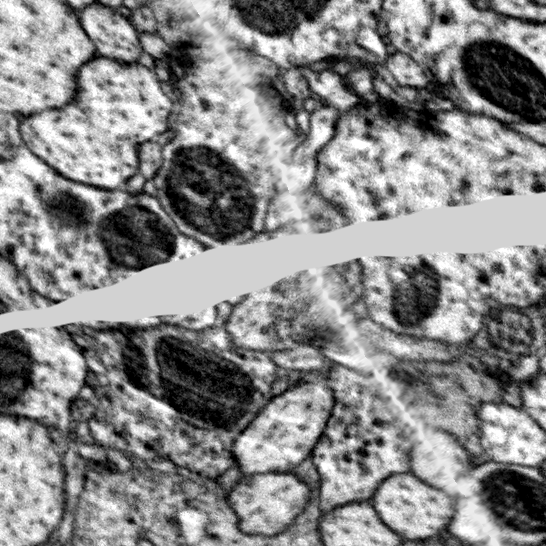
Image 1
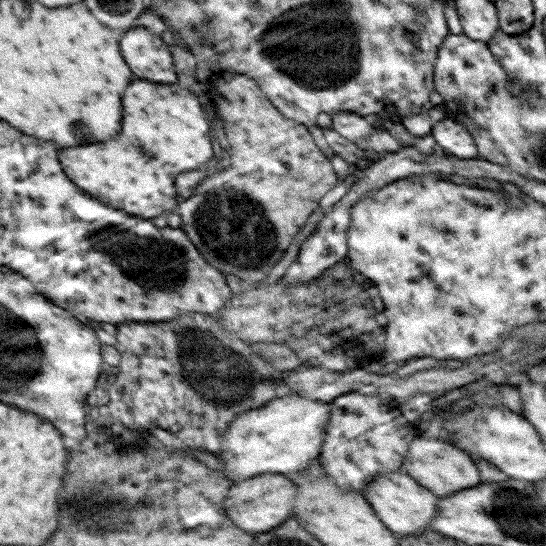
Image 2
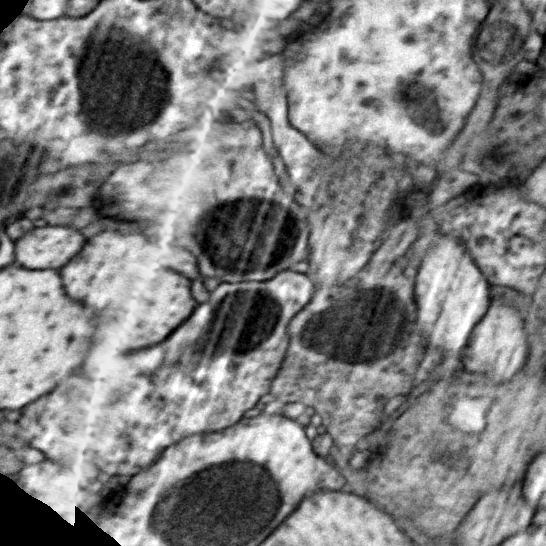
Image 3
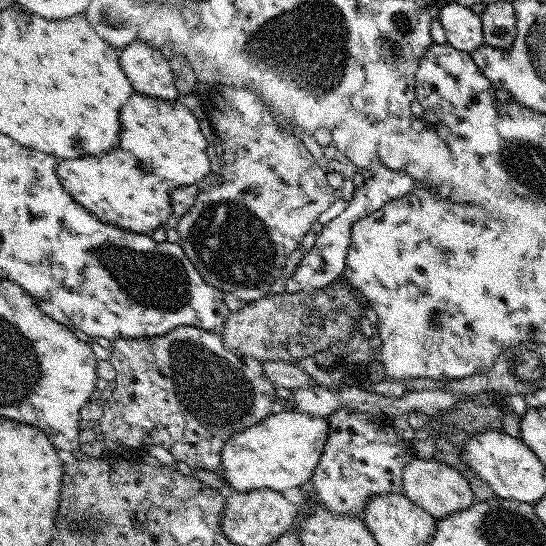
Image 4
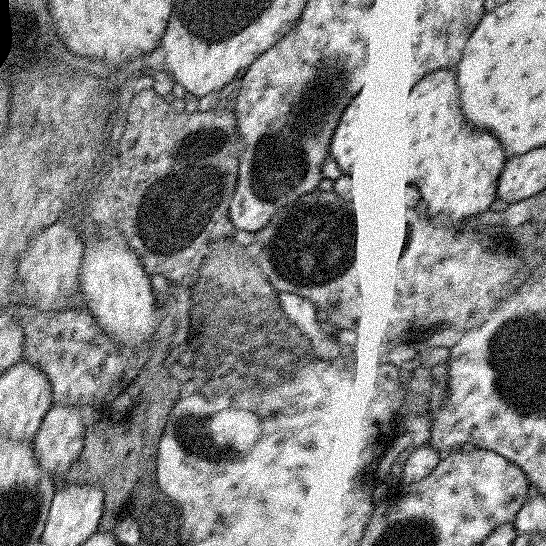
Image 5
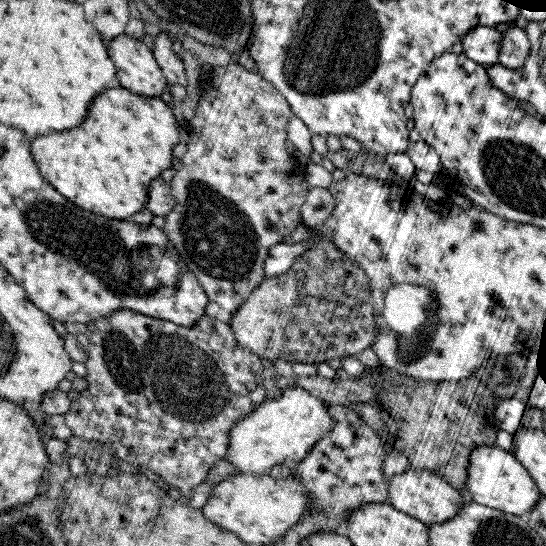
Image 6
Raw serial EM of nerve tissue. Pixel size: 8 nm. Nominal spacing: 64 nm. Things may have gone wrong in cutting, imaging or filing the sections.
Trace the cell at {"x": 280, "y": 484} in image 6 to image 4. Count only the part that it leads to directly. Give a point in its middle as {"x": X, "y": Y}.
{"x": 252, "y": 521}

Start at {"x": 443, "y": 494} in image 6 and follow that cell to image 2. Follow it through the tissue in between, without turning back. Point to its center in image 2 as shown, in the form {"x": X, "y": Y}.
{"x": 442, "y": 469}

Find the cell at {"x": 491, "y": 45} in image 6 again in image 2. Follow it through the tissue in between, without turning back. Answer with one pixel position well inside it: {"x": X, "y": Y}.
{"x": 478, "y": 19}

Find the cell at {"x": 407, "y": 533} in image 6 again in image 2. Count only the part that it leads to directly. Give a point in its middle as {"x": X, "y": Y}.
{"x": 395, "y": 498}

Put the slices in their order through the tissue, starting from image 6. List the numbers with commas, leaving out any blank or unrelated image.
6, 5, 1, 3, 4, 2

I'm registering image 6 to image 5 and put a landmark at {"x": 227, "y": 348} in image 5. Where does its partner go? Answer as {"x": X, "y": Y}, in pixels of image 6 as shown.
{"x": 323, "y": 324}

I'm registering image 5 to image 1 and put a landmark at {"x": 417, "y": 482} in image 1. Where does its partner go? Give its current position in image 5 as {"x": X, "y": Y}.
{"x": 45, "y": 406}

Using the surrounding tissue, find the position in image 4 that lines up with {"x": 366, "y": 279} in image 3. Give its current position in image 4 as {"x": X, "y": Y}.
{"x": 255, "y": 369}

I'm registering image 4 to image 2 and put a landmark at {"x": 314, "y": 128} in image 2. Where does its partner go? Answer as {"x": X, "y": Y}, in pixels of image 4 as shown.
{"x": 313, "y": 145}

